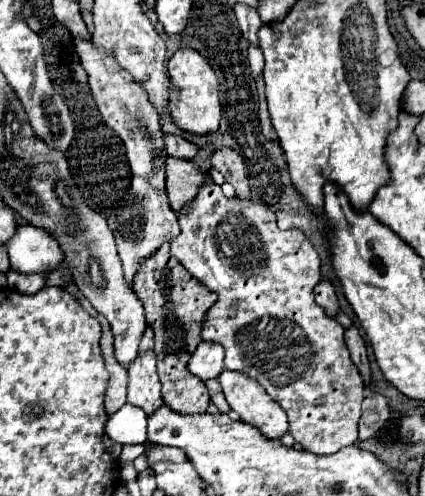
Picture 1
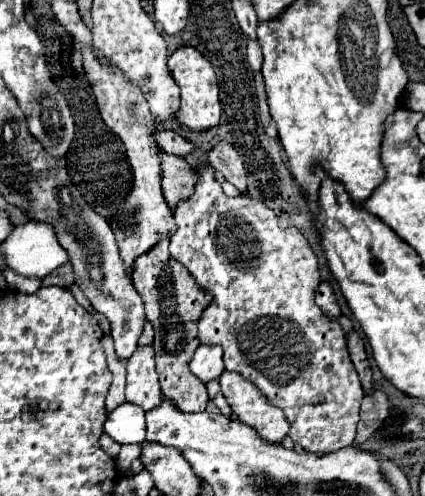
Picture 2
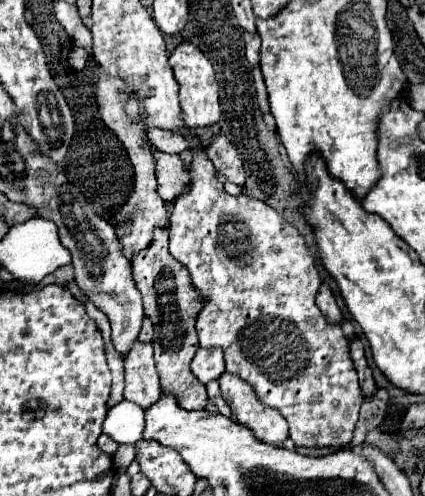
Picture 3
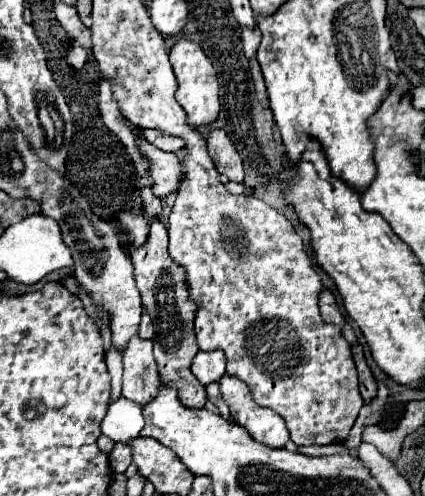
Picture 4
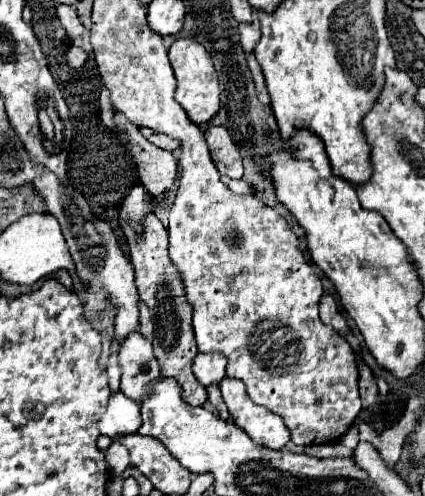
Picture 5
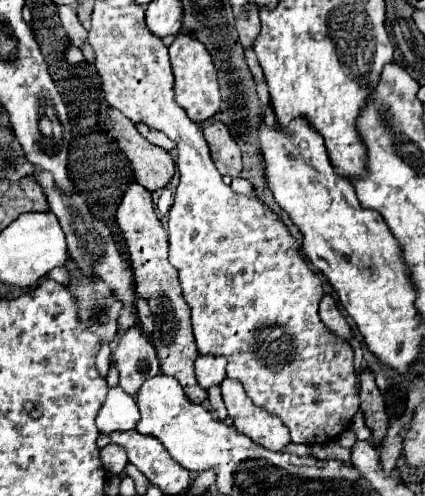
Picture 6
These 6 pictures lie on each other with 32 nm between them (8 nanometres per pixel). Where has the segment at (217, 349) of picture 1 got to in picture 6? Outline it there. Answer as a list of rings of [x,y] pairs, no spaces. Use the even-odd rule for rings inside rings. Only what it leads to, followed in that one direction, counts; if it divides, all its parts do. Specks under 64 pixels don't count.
[[[200,354],[194,362],[196,380],[202,388],[210,388],[220,384],[226,378],[226,360],[222,356],[204,356]]]

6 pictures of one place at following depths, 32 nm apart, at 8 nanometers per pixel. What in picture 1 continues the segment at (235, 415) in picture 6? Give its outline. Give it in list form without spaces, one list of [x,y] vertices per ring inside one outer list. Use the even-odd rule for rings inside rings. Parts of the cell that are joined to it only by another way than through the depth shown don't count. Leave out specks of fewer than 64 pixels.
[[[224,370],[218,376],[218,382],[230,408],[238,412],[244,422],[256,426],[264,436],[274,440],[288,432],[288,418],[280,404],[276,404],[256,380],[242,372]]]

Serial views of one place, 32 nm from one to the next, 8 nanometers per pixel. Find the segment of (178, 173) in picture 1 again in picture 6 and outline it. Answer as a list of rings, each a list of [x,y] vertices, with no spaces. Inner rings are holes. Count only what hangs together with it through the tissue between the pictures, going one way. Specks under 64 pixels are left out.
[[[110,108],[110,110],[108,110],[108,120],[110,120],[110,124],[106,124],[104,120],[100,120],[100,124],[102,124],[102,128],[104,128],[110,136],[114,136],[114,138],[118,140],[120,150],[122,150],[122,152],[128,156],[128,160],[132,162],[132,168],[134,168],[134,172],[136,172],[136,182],[142,184],[148,192],[156,192],[156,190],[168,186],[168,182],[172,180],[174,170],[176,170],[170,152],[166,152],[164,148],[156,148],[154,144],[150,144],[150,142],[136,130],[136,126],[132,124],[132,120],[128,120],[120,110]]]

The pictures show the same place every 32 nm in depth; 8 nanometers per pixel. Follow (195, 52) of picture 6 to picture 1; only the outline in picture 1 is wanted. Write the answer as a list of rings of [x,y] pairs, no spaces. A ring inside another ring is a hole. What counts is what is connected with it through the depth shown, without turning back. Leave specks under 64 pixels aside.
[[[182,48],[178,50],[170,60],[168,60],[168,76],[172,84],[172,94],[170,94],[170,116],[172,122],[192,134],[212,134],[220,126],[220,96],[218,96],[218,80],[216,74],[212,72],[210,64],[194,50]]]

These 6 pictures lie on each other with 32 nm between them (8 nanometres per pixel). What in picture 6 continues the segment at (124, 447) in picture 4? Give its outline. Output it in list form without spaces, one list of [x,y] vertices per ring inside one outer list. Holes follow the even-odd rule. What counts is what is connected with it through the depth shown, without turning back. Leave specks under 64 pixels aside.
[[[108,444],[106,448],[100,450],[100,454],[102,454],[102,462],[110,474],[122,474],[124,466],[128,464],[128,456],[122,446]]]

